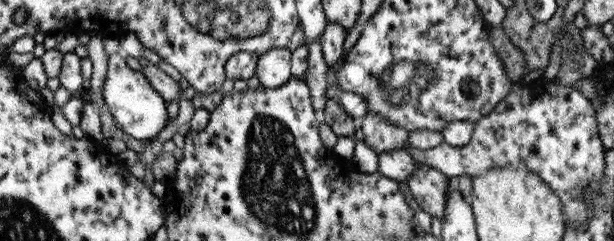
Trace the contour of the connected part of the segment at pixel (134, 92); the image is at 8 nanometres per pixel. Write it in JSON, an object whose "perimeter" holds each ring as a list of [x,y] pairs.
{"perimeter":[[[103,38],[108,46],[108,72],[103,85],[103,98],[115,119],[115,125],[137,140],[155,138],[169,124],[168,102],[153,88],[141,71],[131,70],[125,63],[125,54],[118,46],[118,38]]]}

